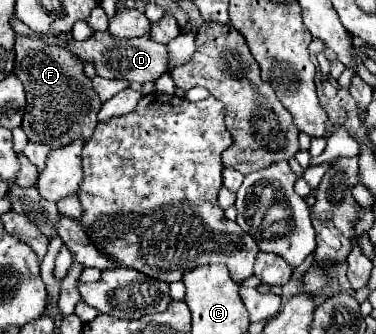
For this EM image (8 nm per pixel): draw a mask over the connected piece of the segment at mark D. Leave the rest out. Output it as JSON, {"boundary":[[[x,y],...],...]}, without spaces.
{"boundary":[[[95,31],[89,39],[77,41],[73,39],[73,33],[59,33],[57,35],[61,47],[69,49],[75,57],[83,61],[83,65],[93,63],[97,69],[97,75],[105,79],[123,79],[129,83],[155,83],[165,71],[167,71],[167,45],[155,43],[149,35],[137,37],[137,39],[117,39],[109,31],[101,33]]]}

